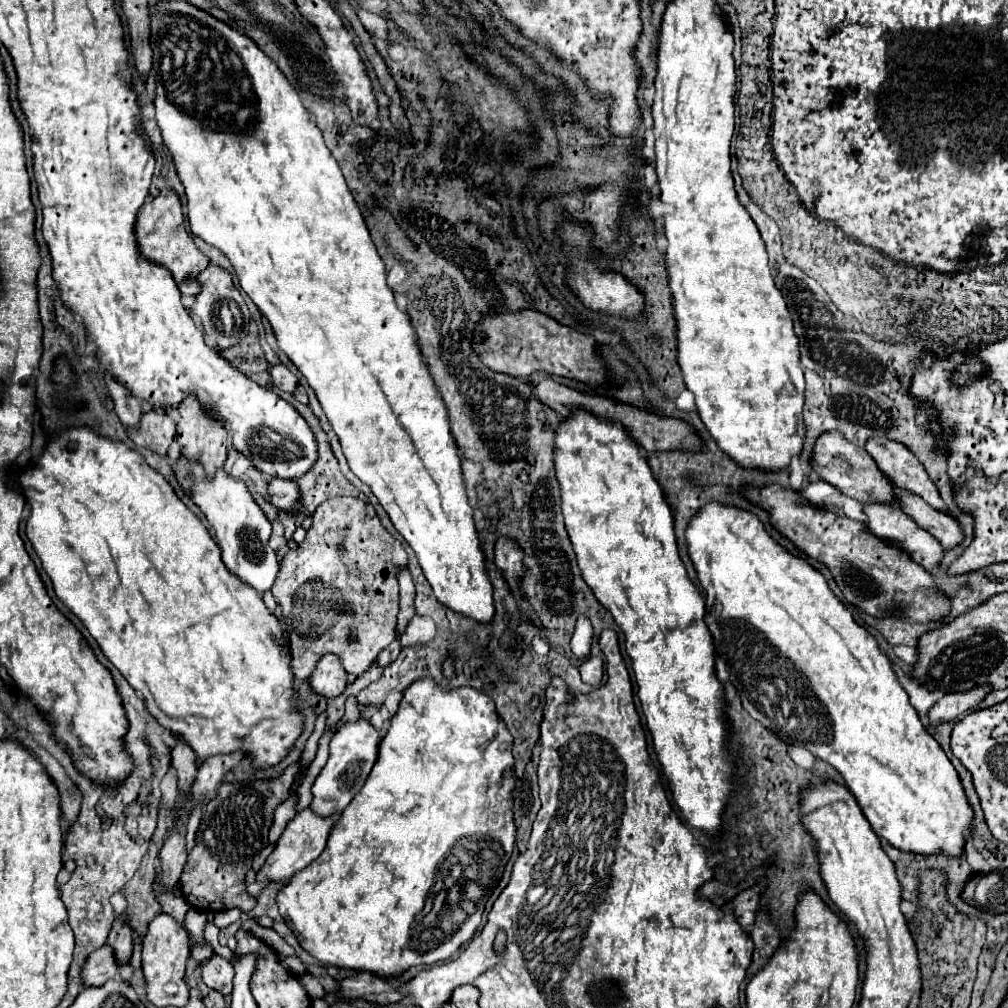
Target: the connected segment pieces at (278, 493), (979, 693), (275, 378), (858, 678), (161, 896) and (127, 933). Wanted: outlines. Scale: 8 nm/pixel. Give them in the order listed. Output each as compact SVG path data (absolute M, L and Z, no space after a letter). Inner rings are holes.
M272 478L272 480L268 482L268 496L270 496L270 502L272 502L276 508L294 512L300 494L298 494L298 488L296 488L296 482L294 482L294 480Z
M974 688L972 692L956 692L942 696L930 710L928 710L928 724L938 726L942 722L950 722L962 716L968 708L976 706L992 688Z
M276 364L276 366L270 366L268 368L268 374L272 376L272 382L274 382L274 386L276 388L280 388L282 392L294 392L294 388L296 388L296 376L286 368L286 366L282 366L282 364Z
M718 500L708 502L706 506L698 508L696 514L690 518L688 526L686 526L686 542L688 542L688 556L696 568L698 580L706 592L706 626L710 628L712 636L714 636L714 646L716 652L720 656L720 660L726 664L726 670L730 674L730 682L736 686L740 698L742 698L742 706L748 710L748 714L758 720L762 726L770 728L776 736L780 736L786 744L794 744L794 746L804 746L808 748L814 756L818 756L820 760L828 762L830 766L834 766L846 786L850 788L850 792L854 794L856 802L860 804L866 820L870 822L872 830L880 836L886 838L892 846L900 848L902 852L912 852L912 854L922 854L922 856L934 856L934 854L946 854L950 858L960 858L964 854L966 842L972 840L972 832L974 832L974 810L966 798L964 786L960 782L960 776L956 772L956 768L952 766L952 762L948 760L946 752L940 748L940 744L926 732L924 724L918 718L916 708L910 704L908 692L900 686L898 678L894 676L892 668L890 668L890 660L880 652L876 638L864 628L860 626L852 612L840 602L840 598L834 596L834 592L828 588L826 578L814 568L810 566L804 558L792 554L790 550L786 550L784 546L780 546L764 528L762 520L738 506L726 506ZM768 704L784 704L792 710L792 714L786 714L788 722L784 728L780 728L780 720L772 720L768 716Z
M168 890L156 892L156 902L162 906L164 912L176 916L176 920L180 920L180 922L184 920L184 916L186 916L186 912L188 912L188 908L190 908L186 900L176 898L176 896L174 896L172 892L168 892Z
M122 914L114 920L106 942L112 946L116 962L120 966L130 960L130 956L132 956L132 928L128 924L128 914Z

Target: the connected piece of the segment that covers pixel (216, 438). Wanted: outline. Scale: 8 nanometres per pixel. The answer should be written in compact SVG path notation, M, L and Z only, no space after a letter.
M184 400L180 404L180 422L176 440L180 454L190 462L202 464L208 478L216 476L218 468L224 466L228 454L228 434L220 424L212 424L196 400Z

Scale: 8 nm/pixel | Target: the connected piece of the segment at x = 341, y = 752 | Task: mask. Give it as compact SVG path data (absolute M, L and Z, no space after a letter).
M358 720L354 724L346 724L342 726L330 740L330 758L326 762L326 766L322 768L322 772L316 776L314 784L312 784L312 802L310 802L310 810L318 816L324 818L338 818L342 814L342 810L352 802L352 798L362 790L374 762L376 762L376 754L378 754L378 742L380 742L380 734L366 722L366 720Z

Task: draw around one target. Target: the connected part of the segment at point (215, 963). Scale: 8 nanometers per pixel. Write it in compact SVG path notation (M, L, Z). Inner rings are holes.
M214 954L212 958L200 964L200 970L202 970L202 980L206 986L218 990L224 996L232 992L232 964L226 958Z

